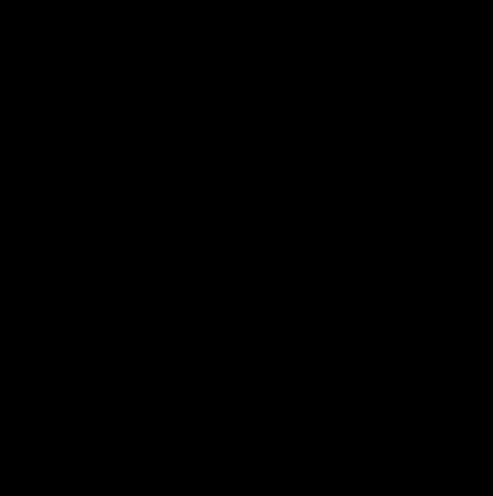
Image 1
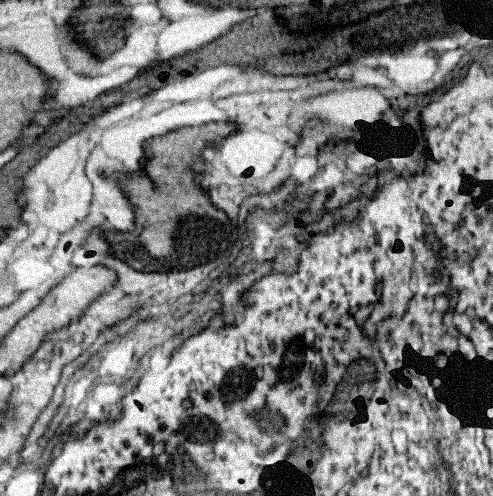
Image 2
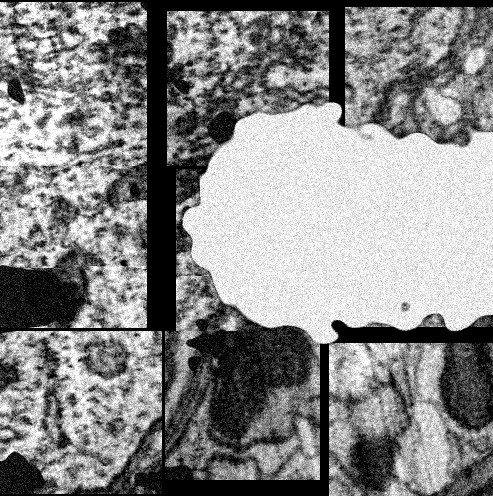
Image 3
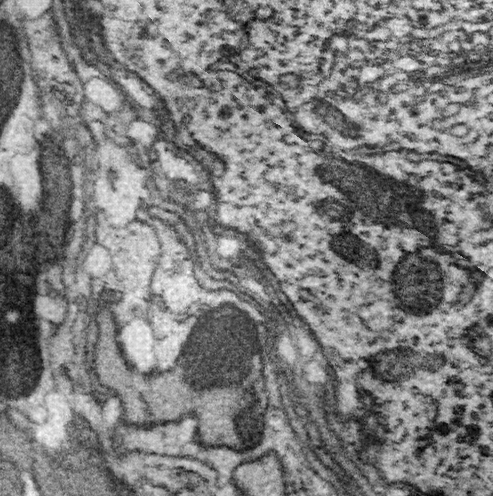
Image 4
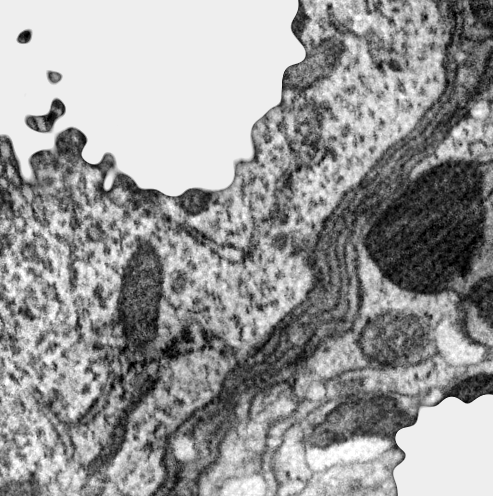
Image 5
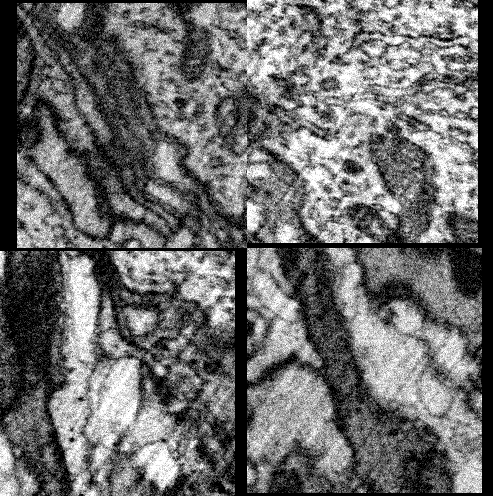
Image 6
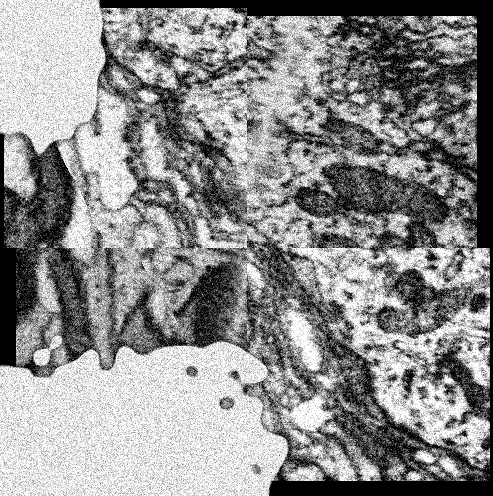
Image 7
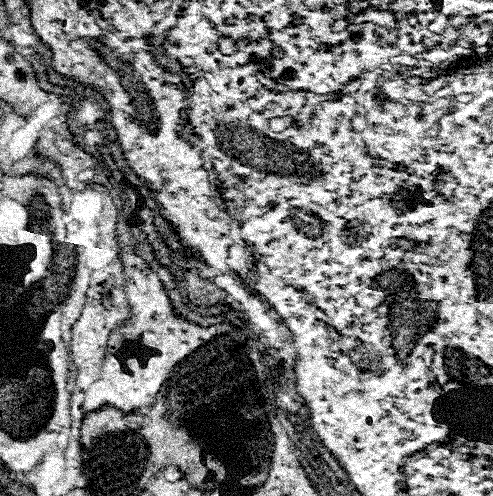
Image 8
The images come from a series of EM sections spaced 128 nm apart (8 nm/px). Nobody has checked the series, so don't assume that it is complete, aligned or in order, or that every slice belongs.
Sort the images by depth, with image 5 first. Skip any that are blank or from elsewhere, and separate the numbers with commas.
5, 8, 3, 4, 7, 2, 6

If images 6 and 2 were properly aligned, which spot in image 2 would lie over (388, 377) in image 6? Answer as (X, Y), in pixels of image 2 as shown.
(103, 172)

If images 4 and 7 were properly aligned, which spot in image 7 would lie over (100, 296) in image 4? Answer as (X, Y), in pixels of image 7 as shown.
(114, 301)

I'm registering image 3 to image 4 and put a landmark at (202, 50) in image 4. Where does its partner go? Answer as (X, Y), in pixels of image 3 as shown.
(296, 67)

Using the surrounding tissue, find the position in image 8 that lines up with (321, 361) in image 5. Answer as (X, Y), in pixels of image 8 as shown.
(126, 280)

